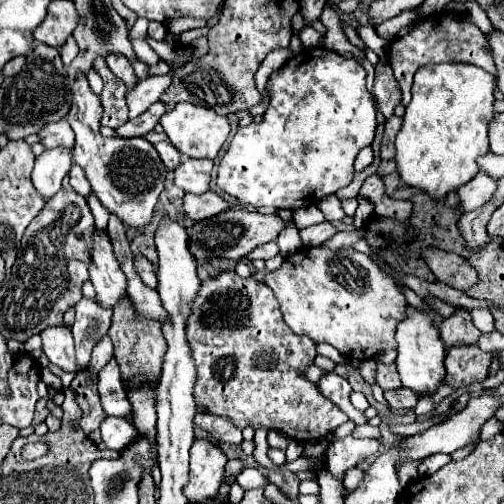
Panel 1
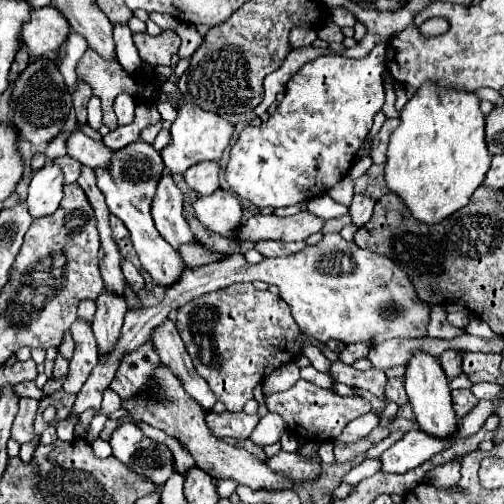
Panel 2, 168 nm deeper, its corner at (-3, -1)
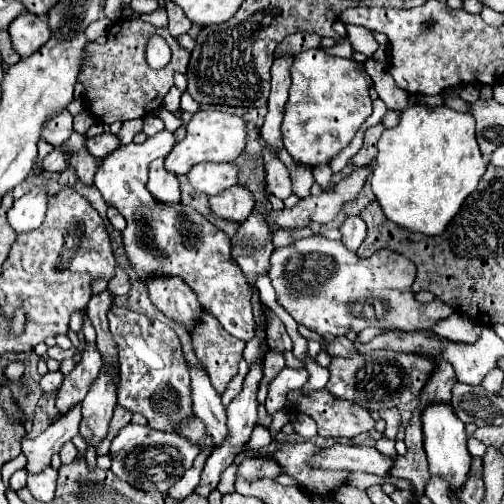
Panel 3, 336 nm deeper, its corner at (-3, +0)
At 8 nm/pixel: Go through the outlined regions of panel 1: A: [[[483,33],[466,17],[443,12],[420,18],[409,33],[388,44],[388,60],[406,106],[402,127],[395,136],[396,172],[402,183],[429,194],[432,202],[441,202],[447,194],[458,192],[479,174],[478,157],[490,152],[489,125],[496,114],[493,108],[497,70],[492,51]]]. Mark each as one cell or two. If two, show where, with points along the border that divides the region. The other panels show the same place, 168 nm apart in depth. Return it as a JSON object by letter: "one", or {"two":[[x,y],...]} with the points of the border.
{"A":{"two":[[495,78],[480,66],[466,62],[424,64],[414,73],[411,96],[406,106]]}}

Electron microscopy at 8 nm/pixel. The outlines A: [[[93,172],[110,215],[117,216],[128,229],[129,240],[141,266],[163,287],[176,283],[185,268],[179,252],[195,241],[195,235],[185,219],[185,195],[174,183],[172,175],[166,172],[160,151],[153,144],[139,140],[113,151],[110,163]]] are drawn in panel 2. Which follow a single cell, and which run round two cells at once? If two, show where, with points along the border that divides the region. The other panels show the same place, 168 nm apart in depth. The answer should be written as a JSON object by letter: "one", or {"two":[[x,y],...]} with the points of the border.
{"A":{"two":[[165,171],[157,182],[155,193],[151,199],[150,212],[155,229],[178,254]]}}

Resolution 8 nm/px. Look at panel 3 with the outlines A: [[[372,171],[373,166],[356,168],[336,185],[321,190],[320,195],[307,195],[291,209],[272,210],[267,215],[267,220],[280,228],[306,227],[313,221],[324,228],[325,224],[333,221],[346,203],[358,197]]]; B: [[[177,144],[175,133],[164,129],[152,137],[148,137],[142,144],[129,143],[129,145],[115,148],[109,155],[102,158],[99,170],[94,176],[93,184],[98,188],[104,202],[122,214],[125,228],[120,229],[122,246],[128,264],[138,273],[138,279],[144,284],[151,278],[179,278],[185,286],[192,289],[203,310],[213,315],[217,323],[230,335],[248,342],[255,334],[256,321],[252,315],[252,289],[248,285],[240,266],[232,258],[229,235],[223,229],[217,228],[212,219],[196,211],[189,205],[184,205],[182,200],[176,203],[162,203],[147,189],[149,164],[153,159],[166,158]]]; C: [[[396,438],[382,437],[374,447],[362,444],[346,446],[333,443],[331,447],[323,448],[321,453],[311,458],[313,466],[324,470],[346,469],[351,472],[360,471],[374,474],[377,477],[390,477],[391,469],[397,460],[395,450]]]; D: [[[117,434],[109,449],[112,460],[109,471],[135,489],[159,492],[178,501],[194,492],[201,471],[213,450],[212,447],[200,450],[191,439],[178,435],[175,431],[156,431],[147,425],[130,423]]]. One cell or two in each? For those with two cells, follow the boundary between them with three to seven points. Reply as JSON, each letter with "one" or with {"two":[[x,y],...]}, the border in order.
{"A":"one","B":"one","C":{"two":[[375,445],[384,454],[395,455]]},"D":{"two":[[201,450],[193,458],[191,465],[167,491],[166,495]]}}

